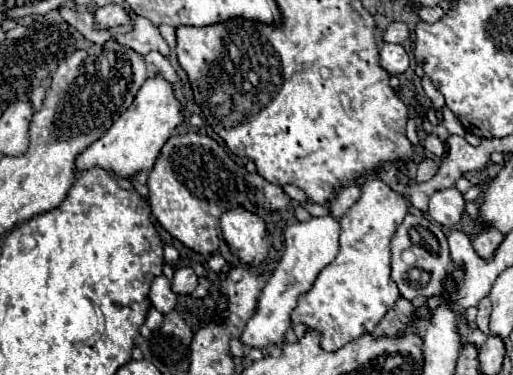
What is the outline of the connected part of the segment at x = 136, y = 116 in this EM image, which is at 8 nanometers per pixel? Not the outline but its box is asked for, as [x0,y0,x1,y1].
[77,76,183,178]

